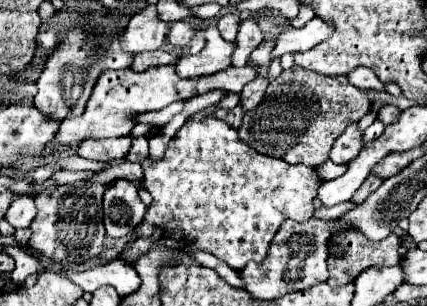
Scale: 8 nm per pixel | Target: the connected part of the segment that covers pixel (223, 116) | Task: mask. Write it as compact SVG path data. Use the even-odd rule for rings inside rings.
M232 108L232 110L216 110L216 114L214 114L216 118L220 118L220 120L224 120L230 128L240 128L240 124L242 124L242 116L244 116L244 112L242 112L242 108Z

